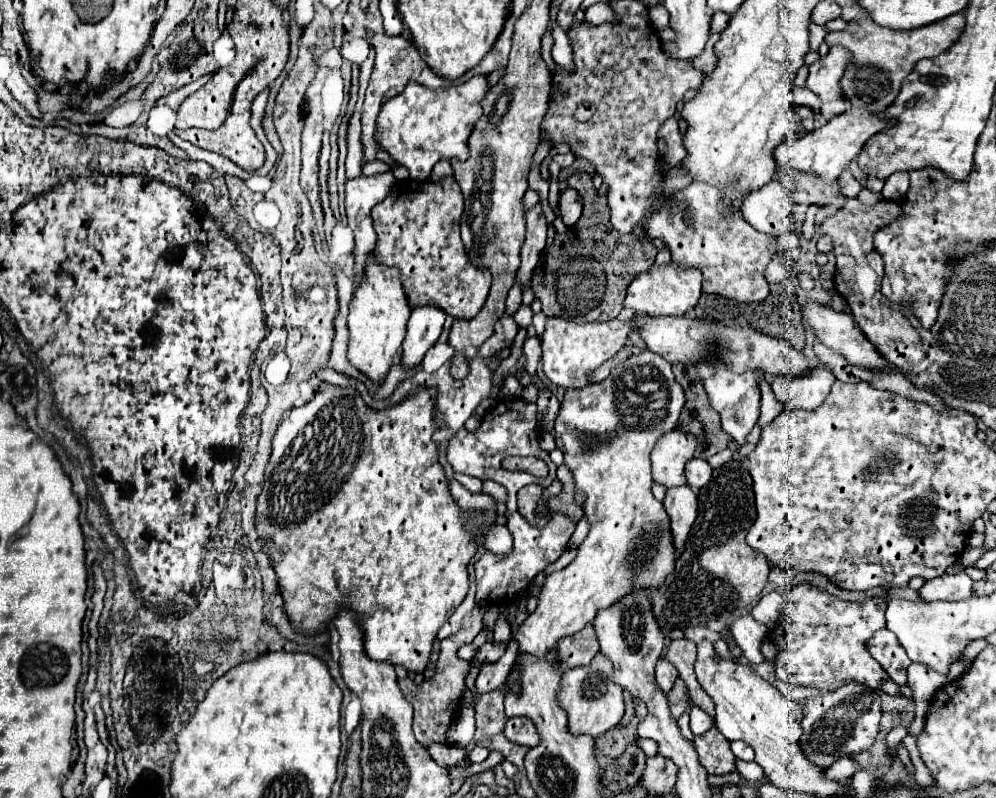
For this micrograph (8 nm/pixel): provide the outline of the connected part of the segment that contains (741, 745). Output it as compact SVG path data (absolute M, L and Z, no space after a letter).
M743 740L731 742L731 750L733 750L733 754L735 754L739 760L753 760L753 758L755 758L753 748L751 748L747 742L743 742Z

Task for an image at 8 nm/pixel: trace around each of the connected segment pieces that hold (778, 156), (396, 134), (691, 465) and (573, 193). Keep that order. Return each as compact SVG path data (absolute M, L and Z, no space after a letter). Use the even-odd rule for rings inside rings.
M843 112L829 120L825 126L819 130L807 132L803 138L791 138L783 144L779 144L773 150L773 158L777 162L777 168L781 172L805 172L805 174L815 174L823 182L831 184L835 182L843 170L851 164L853 158L859 156L863 144L877 132L883 130L885 120L871 116L867 112Z
M473 76L471 80L459 84L459 86L451 86L447 90L425 90L425 86L417 86L417 82L409 82L407 88L395 96L389 98L383 106L381 112L377 116L377 130L375 130L375 142L397 162L401 162L403 166L407 166L407 170L411 172L413 180L425 180L431 174L431 168L439 162L439 160L451 160L451 158L459 158L459 160L467 160L469 158L469 134L475 126L475 122L481 118L483 110L481 110L481 100L487 94L487 76Z
M691 458L691 460L685 464L685 476L687 476L687 484L689 484L693 490L699 490L699 488L705 486L705 482L709 480L709 476L711 476L711 466L709 466L705 460Z
M565 188L559 192L559 214L565 226L573 226L577 218L581 216L583 210L583 200L575 188Z

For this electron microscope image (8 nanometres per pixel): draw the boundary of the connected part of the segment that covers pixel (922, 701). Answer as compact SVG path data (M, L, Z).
M911 663L907 673L907 684L913 691L912 700L915 705L915 718L910 724L908 735L918 736L924 727L925 716L930 703L929 699L937 690L945 686L945 675L917 663Z

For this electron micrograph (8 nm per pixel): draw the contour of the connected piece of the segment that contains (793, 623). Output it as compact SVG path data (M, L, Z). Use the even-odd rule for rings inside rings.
M799 584L791 590L785 616L781 624L771 632L771 640L779 644L779 653L775 659L775 675L779 680L793 686L839 686L845 682L861 682L871 688L879 688L885 694L899 694L899 686L889 678L883 666L871 658L865 650L865 640L871 638L877 630L885 628L885 608L883 598L867 598L863 602L841 602L827 592L813 590L809 584Z

